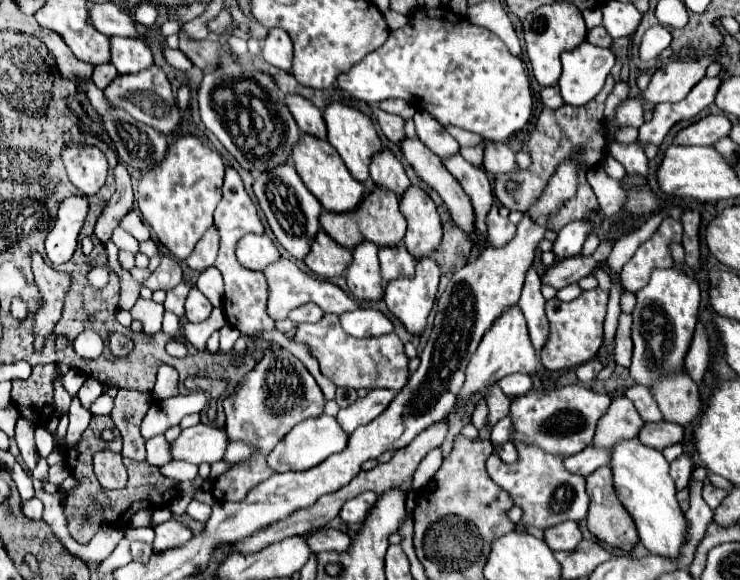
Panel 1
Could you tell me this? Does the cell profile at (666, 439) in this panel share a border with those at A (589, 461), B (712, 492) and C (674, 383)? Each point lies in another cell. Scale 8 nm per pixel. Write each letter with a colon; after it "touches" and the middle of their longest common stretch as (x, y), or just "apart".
A: apart
B: apart
C: touches (673, 422)

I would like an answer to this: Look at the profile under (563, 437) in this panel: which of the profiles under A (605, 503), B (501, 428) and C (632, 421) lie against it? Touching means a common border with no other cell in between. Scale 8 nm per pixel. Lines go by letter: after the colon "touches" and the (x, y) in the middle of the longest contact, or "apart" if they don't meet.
A: apart
B: touches (511, 426)
C: touches (599, 419)

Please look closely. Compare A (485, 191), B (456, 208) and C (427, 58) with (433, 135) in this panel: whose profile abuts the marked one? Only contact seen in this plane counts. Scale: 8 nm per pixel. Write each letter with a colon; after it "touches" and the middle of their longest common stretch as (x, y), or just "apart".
A: touches (451, 156)
B: touches (430, 150)
C: touches (432, 116)

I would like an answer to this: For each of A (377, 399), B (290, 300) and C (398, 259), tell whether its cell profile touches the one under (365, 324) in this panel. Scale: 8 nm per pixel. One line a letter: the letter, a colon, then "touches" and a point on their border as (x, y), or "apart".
A: apart
B: touches (350, 310)
C: apart

